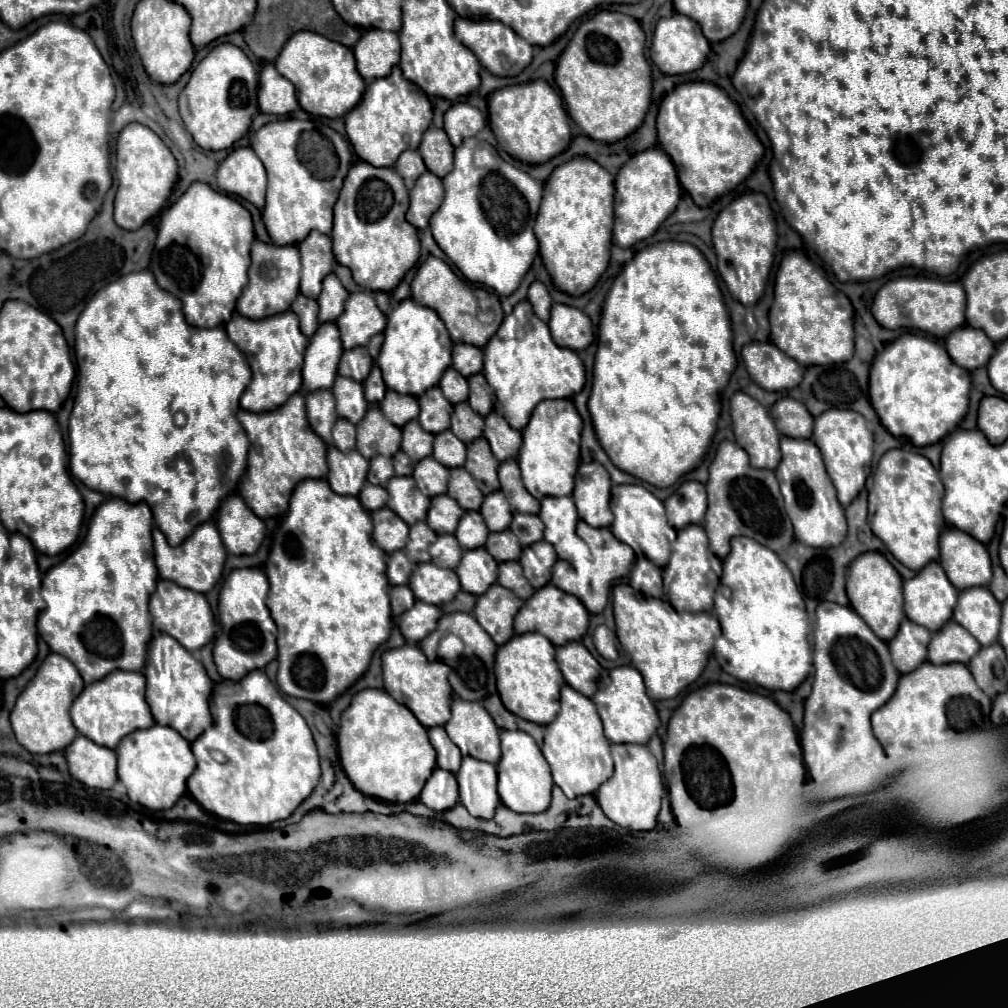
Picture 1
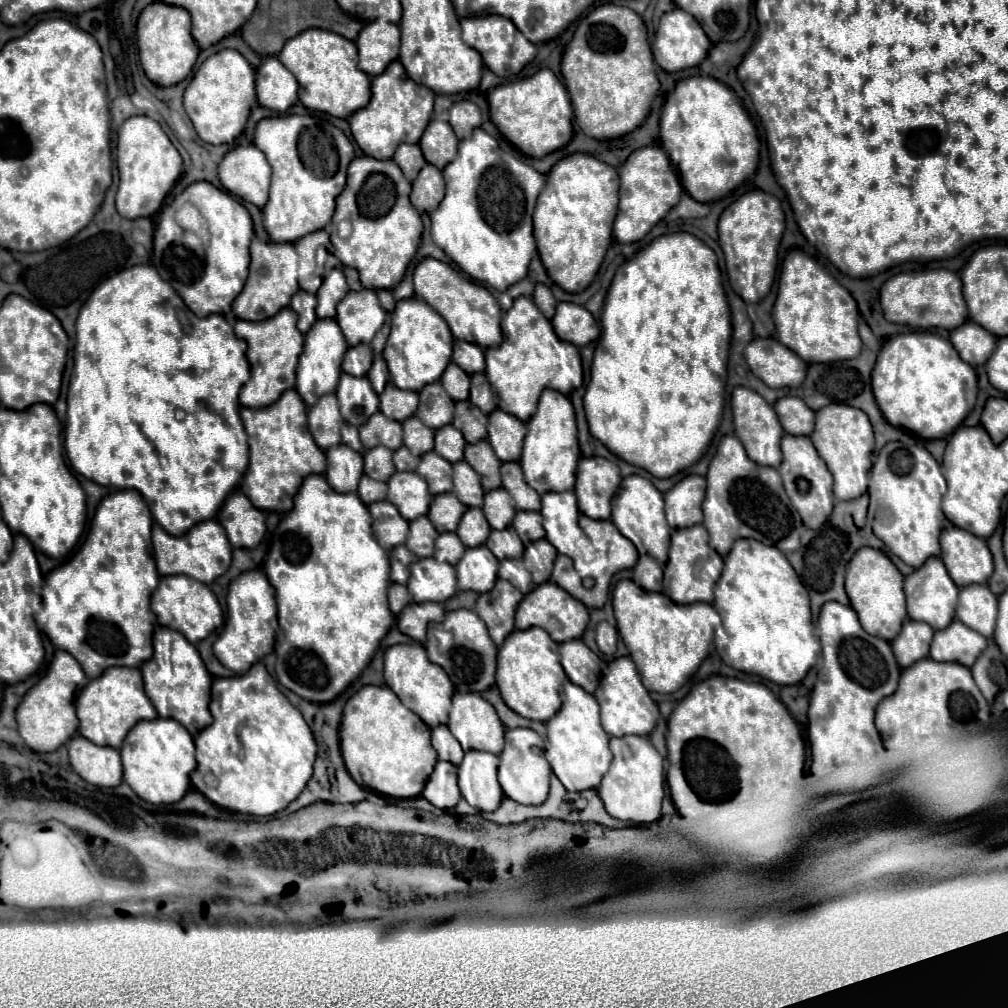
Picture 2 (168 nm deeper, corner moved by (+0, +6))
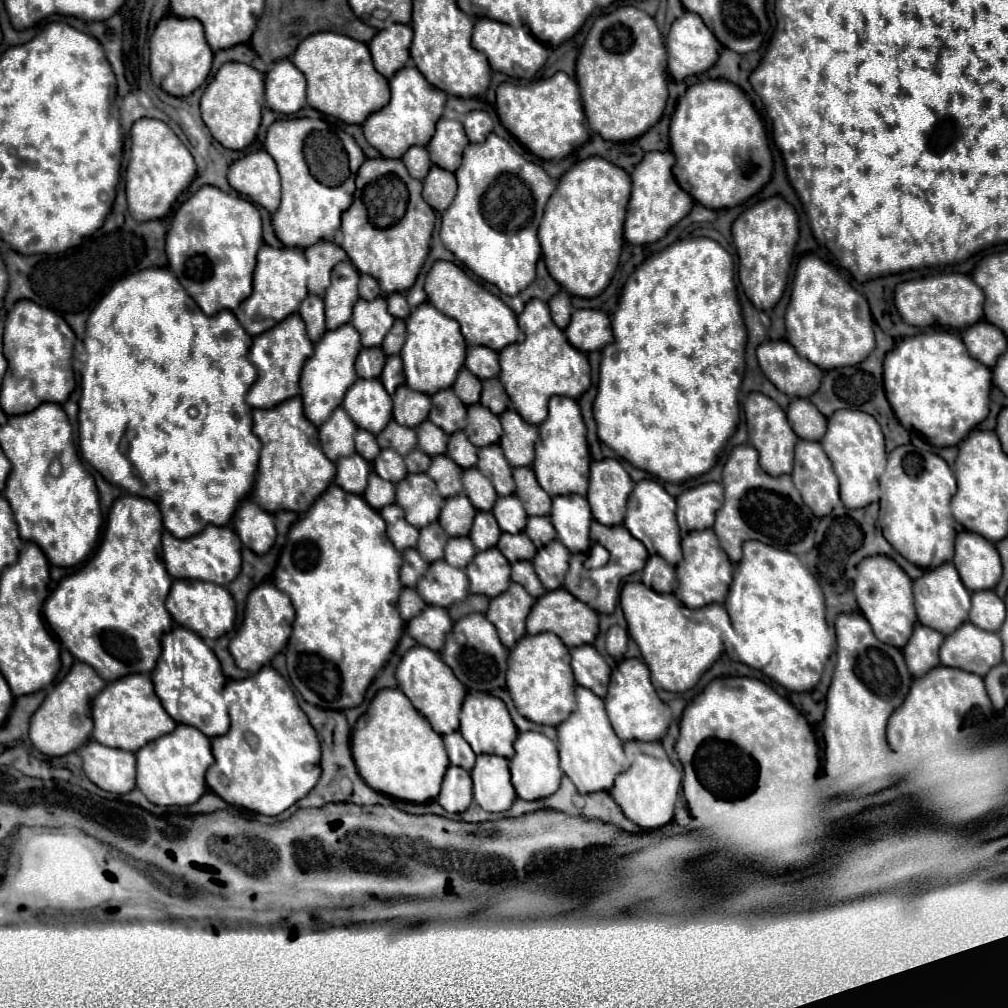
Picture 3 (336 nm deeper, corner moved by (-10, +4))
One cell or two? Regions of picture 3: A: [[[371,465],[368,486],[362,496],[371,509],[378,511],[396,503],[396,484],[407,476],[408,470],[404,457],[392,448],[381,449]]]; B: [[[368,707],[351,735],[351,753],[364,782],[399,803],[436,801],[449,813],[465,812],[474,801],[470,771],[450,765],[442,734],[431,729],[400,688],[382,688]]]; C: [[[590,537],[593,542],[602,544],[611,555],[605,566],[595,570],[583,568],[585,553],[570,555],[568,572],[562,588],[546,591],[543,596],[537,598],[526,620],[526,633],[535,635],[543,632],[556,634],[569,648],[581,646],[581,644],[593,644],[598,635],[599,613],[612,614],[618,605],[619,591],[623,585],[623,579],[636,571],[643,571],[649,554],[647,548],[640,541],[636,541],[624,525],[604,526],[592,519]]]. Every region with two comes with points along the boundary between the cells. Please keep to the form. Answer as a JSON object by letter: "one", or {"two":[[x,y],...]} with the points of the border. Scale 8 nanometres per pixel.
{"A":{"two":[[372,471],[384,479],[395,484]]},"B":{"two":[[449,764],[441,782],[434,800]]},"C":{"two":[[563,587],[581,600],[598,613]]}}

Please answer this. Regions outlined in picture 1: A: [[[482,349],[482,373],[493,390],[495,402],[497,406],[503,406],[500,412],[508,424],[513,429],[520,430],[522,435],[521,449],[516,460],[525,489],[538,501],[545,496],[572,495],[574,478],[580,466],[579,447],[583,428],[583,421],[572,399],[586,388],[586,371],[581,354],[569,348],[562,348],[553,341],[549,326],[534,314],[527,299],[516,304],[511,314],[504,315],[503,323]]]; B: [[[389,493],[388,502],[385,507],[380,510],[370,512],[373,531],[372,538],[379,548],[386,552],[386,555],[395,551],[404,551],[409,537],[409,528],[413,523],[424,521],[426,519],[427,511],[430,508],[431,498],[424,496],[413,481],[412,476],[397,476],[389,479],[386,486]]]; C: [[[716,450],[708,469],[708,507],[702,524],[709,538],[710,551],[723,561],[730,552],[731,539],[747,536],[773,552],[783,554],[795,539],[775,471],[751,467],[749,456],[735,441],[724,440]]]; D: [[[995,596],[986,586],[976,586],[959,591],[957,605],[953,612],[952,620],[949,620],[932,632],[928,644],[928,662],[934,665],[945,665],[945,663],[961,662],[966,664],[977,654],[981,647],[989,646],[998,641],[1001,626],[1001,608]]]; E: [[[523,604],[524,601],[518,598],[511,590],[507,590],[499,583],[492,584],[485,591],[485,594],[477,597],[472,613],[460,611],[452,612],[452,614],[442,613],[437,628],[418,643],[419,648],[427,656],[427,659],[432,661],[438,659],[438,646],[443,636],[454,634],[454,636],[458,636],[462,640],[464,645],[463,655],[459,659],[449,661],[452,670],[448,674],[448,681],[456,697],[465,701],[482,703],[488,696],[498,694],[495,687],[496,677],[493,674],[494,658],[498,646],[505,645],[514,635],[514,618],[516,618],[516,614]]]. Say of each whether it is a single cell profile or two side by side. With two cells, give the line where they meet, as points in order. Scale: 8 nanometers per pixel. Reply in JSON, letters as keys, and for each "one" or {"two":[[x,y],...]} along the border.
{"A":{"two":[[571,399],[549,398],[541,400],[534,407],[527,423],[520,430]]},"B":{"two":[[386,504],[398,515],[410,526]]},"C":"one","D":{"two":[[952,619],[959,622],[982,646]]},"E":{"two":[[472,613],[474,619],[497,646]]}}

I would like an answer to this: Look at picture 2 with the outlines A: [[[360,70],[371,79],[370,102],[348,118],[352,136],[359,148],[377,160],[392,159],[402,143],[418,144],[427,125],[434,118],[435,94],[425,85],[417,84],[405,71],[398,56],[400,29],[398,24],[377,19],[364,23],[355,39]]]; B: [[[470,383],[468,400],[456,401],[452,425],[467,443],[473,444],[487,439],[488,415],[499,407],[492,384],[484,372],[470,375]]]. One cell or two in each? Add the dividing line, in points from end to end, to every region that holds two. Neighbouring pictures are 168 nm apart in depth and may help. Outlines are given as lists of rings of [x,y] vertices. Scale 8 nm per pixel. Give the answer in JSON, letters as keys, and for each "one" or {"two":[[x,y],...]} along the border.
{"A":{"two":[[398,59],[393,60],[379,74],[372,77]]},"B":{"two":[[468,400],[478,407],[487,415]]}}

